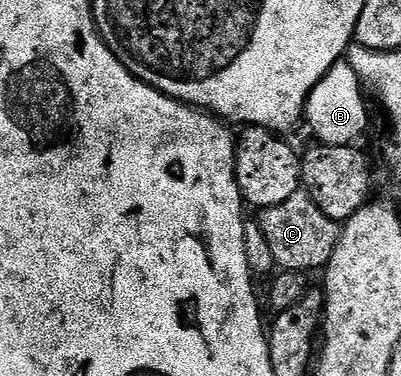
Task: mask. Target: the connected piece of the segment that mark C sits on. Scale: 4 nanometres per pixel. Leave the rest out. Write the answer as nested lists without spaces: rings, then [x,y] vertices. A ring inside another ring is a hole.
[[[300,191],[289,195],[285,203],[262,210],[257,217],[265,240],[273,253],[273,259],[280,270],[303,273],[307,269],[322,270],[330,262],[330,257],[337,249],[340,222],[329,219],[321,207],[307,194]]]

